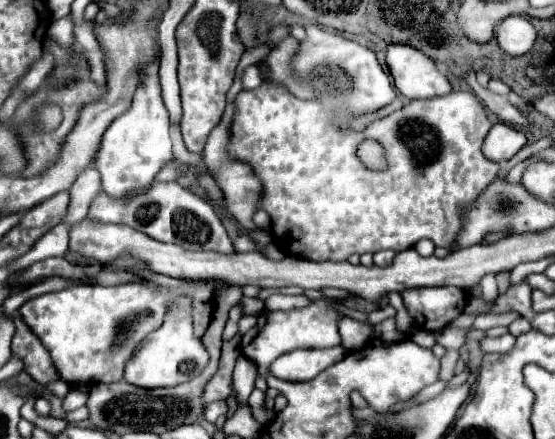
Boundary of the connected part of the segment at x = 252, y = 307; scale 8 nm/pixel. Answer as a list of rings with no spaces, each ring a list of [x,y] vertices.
[[[243,296],[237,304],[241,304],[245,316],[247,316],[247,314],[259,314],[259,312],[263,310],[263,302],[261,302],[261,300],[255,300],[255,298],[245,298],[245,296]]]

